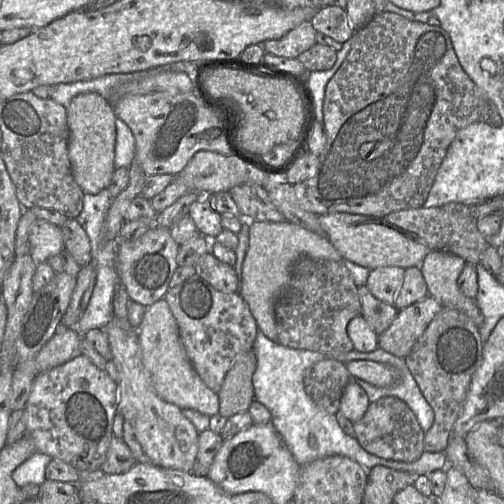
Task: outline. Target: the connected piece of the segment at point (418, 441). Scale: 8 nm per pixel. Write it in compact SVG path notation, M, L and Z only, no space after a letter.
M388 396L369 404L364 416L354 423L355 438L369 453L399 462L412 462L424 452L425 432L416 415L401 399Z

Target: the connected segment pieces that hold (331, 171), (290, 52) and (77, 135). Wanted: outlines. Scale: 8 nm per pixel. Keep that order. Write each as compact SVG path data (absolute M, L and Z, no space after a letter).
M393 12L377 13L368 24L355 31L351 50L326 85L323 102L323 127L327 140L322 153L319 155L319 165L315 174L293 186L297 201L303 210L317 215L351 213L384 218L394 211L421 208L427 201L437 171L457 132L475 122L501 126L502 119L493 102L463 70L447 32L440 26L411 21Z
M306 21L290 30L279 39L267 40L261 44L265 53L286 58L297 58L315 43L316 30Z
M88 92L76 96L67 107L69 159L74 179L86 194L107 189L115 171L116 115L102 96Z

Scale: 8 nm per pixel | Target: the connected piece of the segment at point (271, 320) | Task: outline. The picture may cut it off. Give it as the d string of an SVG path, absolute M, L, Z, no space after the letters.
M249 222L249 242L242 265L238 293L248 305L257 328L272 341L277 340L276 302L287 285L293 265L304 256L343 261L329 240L299 225L284 222Z

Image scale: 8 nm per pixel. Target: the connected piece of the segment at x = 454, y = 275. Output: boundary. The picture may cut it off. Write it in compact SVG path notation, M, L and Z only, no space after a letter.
M431 250L419 265L419 269L427 284L428 295L436 299L442 306L454 308L466 314L478 327L483 323L483 316L474 299L466 297L459 289L457 280L466 261L450 252Z

